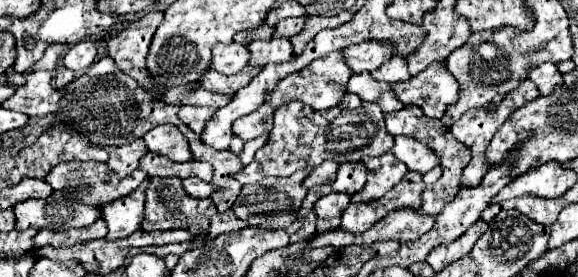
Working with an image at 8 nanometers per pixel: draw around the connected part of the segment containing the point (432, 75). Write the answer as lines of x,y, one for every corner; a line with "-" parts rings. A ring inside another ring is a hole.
446,62
432,64
424,72
420,72
418,76
410,78
408,82
398,82
398,84
392,84
390,88
404,106
414,106
416,104
430,118
442,118
444,110
450,104
456,104
456,98
458,98
458,80
446,70

